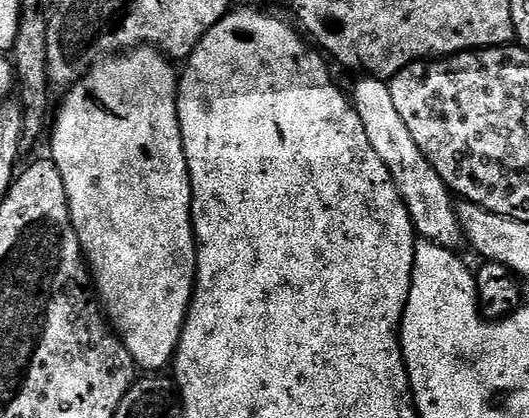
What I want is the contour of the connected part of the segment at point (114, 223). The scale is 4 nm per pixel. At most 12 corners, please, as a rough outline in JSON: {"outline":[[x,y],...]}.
{"outline":[[94,64],[51,124],[104,315],[172,365],[193,298],[179,72]]}

